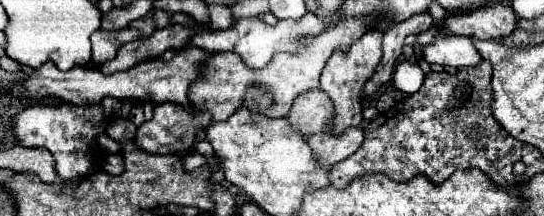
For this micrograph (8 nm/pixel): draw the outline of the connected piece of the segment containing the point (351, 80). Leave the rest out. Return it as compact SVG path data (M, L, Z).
M368 31L360 41L356 41L348 53L334 53L326 67L322 69L319 89L328 93L332 105L334 105L334 123L332 123L332 133L342 135L348 127L358 127L362 123L362 87L364 83L372 77L376 71L380 59L382 59L382 31Z

